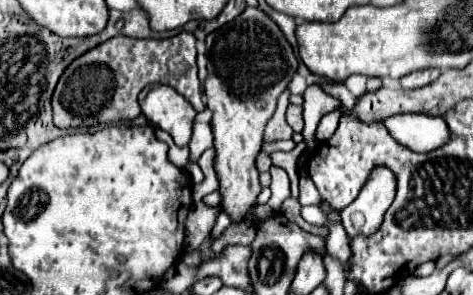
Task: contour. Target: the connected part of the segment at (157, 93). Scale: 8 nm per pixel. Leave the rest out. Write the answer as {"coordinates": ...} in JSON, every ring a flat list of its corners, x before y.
{"coordinates":[[151,84,139,94,141,114,157,128,169,132,177,146,187,146,191,140,191,126,197,112,191,104,167,84]]}

